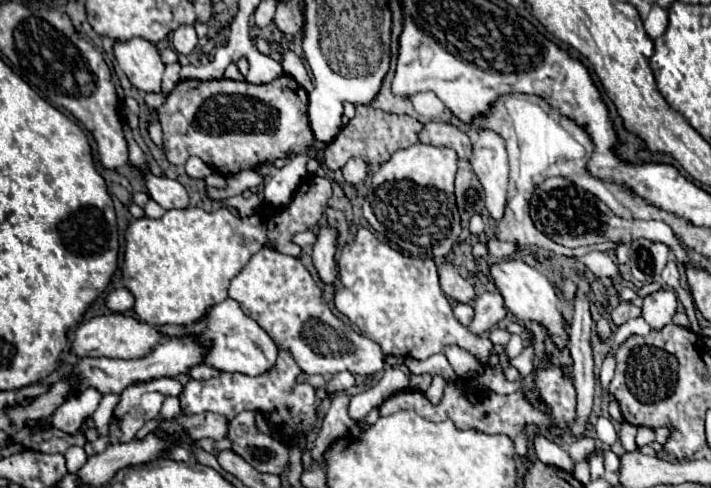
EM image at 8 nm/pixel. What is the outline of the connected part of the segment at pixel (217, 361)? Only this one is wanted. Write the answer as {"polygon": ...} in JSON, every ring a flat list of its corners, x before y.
{"polygon":[[231,298,211,306,201,320,187,326,185,334,193,336,193,340,197,340,205,348,203,364,221,372,241,372,247,376,255,376,271,368,277,358,277,346,271,336,255,320,245,316,239,304]]}

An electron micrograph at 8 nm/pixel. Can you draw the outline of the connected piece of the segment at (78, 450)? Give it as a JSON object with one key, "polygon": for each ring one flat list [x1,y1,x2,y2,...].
{"polygon":[[71,446,65,452,65,458,67,458,67,470,69,472,77,472,81,468,81,464,85,464,87,454,85,454,85,450,81,446]]}

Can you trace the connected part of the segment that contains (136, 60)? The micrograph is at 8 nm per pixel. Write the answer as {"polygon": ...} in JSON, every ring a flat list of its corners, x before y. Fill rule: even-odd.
{"polygon":[[143,38,117,42,113,46,113,54,121,70,137,90,147,94,161,92,161,78,163,78,165,66,159,58,157,48,151,42]]}

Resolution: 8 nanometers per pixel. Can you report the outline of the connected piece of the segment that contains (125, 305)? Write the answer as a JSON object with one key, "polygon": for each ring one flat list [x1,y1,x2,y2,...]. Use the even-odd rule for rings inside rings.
{"polygon":[[119,288,119,290,113,290,113,292,107,294,105,304,107,304,107,308,111,308,113,312,125,312,125,310,131,310,131,306,133,306,133,296,131,296,125,288]]}

